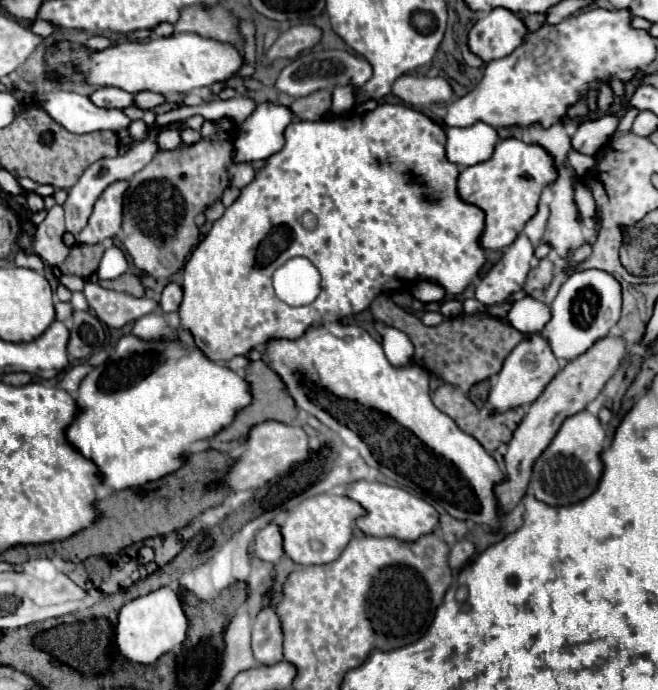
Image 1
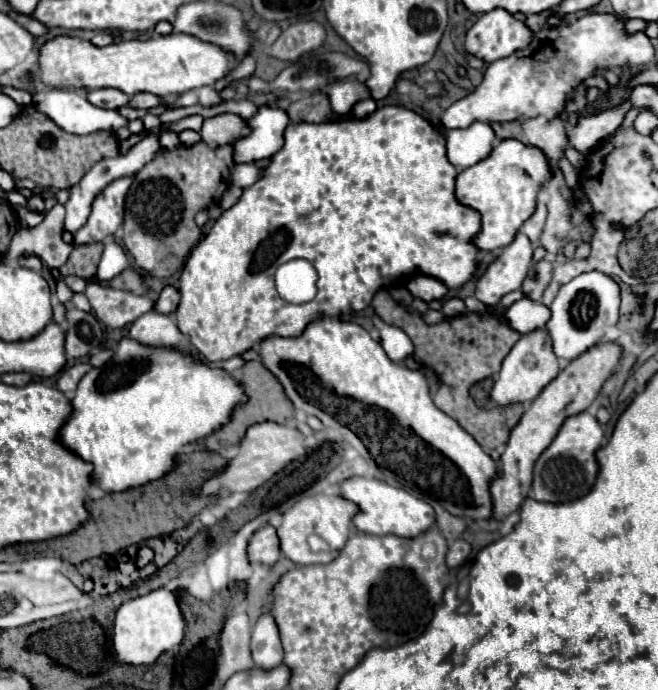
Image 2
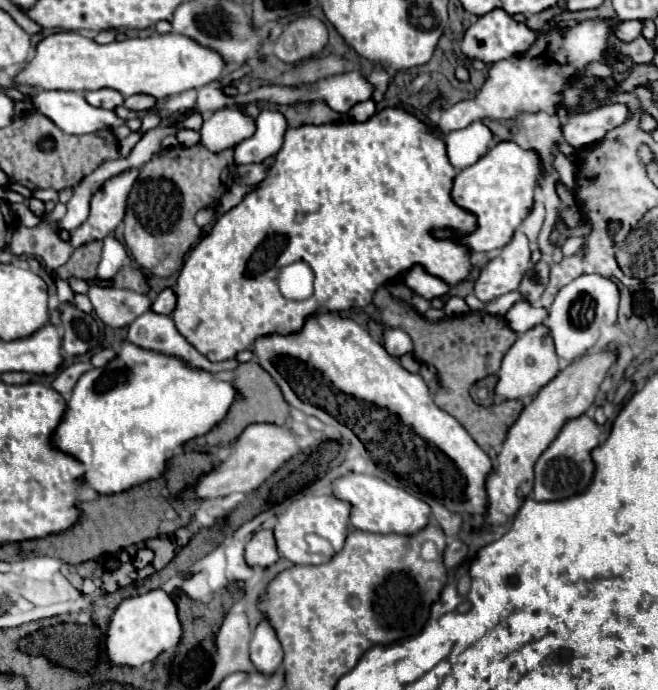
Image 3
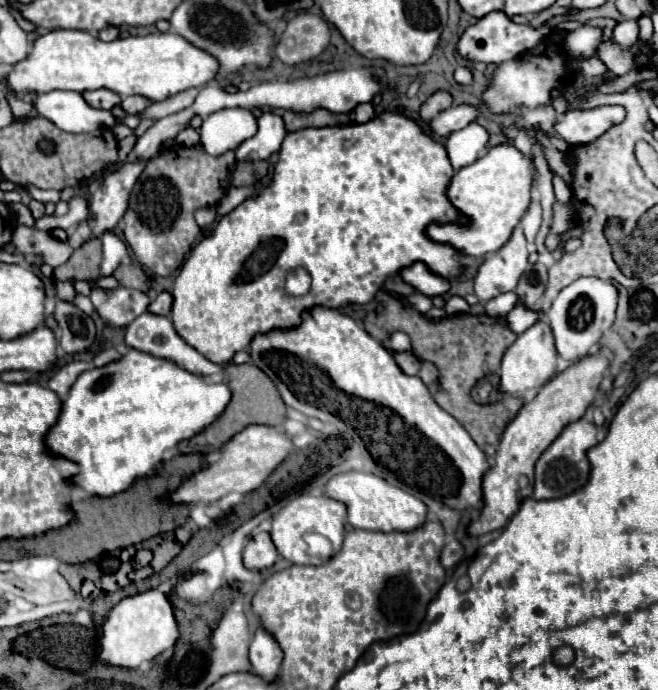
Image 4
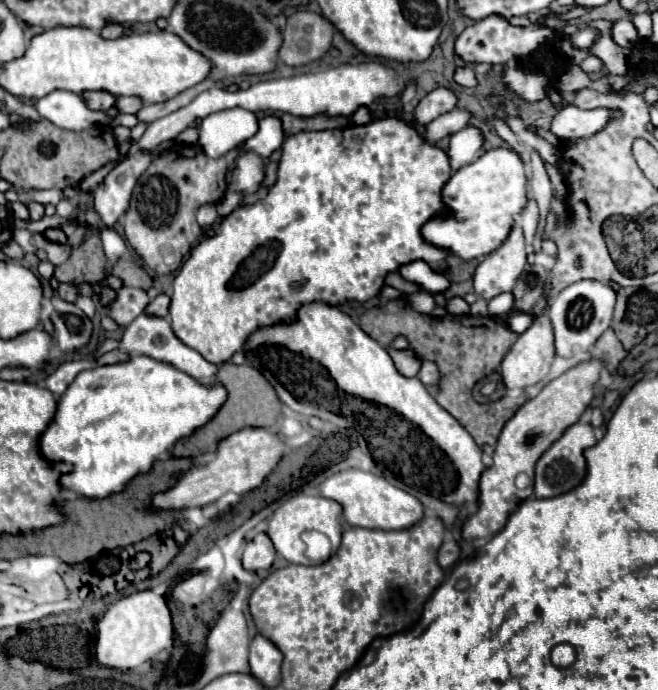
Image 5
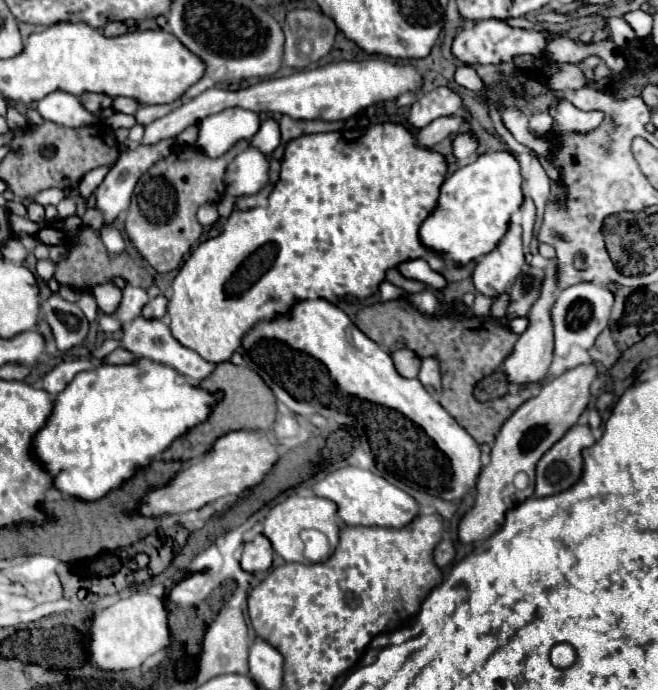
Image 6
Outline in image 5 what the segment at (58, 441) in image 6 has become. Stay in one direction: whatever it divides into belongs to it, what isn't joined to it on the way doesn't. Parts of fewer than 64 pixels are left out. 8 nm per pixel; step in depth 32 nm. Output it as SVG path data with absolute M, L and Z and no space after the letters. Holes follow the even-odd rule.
M130 354L126 362L96 366L94 370L80 372L60 398L58 410L50 426L40 438L44 458L52 464L72 464L74 470L60 478L60 484L68 490L82 492L90 498L106 498L120 492L126 484L138 476L150 472L160 454L170 450L180 438L192 436L198 428L210 422L224 406L228 390L224 386L206 386L172 364L154 360L150 356Z

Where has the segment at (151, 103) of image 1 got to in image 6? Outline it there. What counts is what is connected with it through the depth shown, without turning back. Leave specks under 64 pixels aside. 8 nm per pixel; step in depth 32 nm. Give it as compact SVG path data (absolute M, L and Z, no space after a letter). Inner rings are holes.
M114 98L112 108L116 112L124 112L124 114L134 114L140 108L140 102L134 98Z

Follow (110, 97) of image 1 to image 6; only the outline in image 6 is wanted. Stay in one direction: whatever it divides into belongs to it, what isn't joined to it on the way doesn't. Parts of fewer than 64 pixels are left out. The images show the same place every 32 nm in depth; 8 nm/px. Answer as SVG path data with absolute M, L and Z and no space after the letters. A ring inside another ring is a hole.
M84 92L80 96L82 104L90 110L90 112L100 112L112 106L112 98L108 94L94 94L94 92Z

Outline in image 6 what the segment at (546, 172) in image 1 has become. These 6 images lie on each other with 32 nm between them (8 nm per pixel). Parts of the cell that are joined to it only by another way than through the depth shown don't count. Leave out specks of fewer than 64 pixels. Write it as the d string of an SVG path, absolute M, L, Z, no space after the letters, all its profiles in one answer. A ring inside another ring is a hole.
M508 150L486 152L446 178L436 210L420 226L420 240L446 260L468 264L498 246L510 226L510 216L518 212L522 204L522 174L516 156Z

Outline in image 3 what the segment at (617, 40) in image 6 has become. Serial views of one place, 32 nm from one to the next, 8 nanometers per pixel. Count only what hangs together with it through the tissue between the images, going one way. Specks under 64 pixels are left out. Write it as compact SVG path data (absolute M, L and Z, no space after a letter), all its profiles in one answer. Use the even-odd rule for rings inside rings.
M640 20L621 21L616 27L616 36L620 40L634 40L642 32Z

